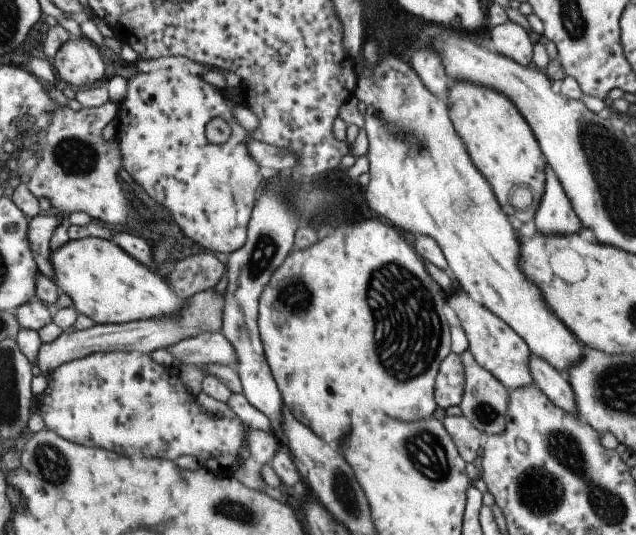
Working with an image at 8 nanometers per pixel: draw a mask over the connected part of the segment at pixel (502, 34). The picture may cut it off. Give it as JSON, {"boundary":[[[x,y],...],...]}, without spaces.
{"boundary":[[[506,21],[487,31],[496,52],[511,58],[519,66],[532,65],[532,44],[525,29]]]}

